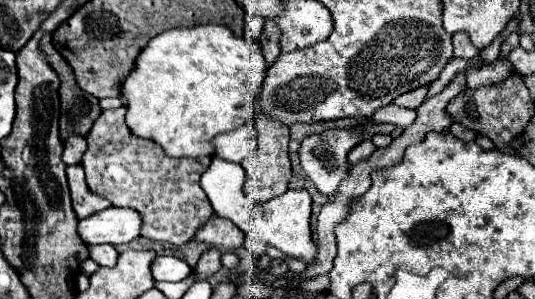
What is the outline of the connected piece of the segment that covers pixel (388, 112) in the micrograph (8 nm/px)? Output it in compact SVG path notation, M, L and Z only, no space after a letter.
M393 103L389 107L381 107L379 111L373 113L373 117L369 119L367 125L381 125L381 123L393 123L397 127L409 127L417 117L417 111L413 109L403 109L403 107L395 107Z

